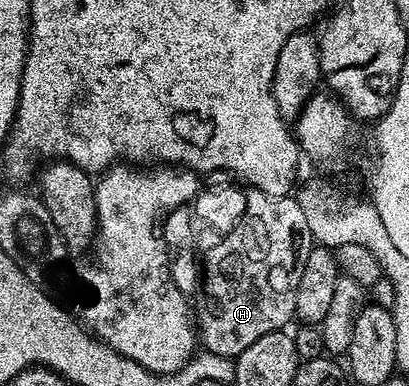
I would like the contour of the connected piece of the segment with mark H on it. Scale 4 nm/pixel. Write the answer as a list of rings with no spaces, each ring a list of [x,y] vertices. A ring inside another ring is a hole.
[[[254,189],[248,190],[247,204],[245,205],[244,216],[241,217],[239,224],[229,233],[224,234],[219,240],[207,251],[207,260],[201,263],[201,291],[207,296],[203,299],[203,308],[197,311],[197,339],[200,344],[208,352],[219,354],[223,358],[234,360],[245,349],[249,349],[249,345],[253,345],[253,341],[258,341],[261,337],[265,337],[265,333],[273,333],[274,331],[284,330],[290,319],[296,318],[295,302],[297,301],[297,281],[301,281],[301,269],[305,269],[305,257],[309,257],[313,246],[313,238],[309,231],[308,222],[305,221],[304,210],[298,205],[298,201],[294,194],[282,195],[281,197],[273,197],[264,191]]]

